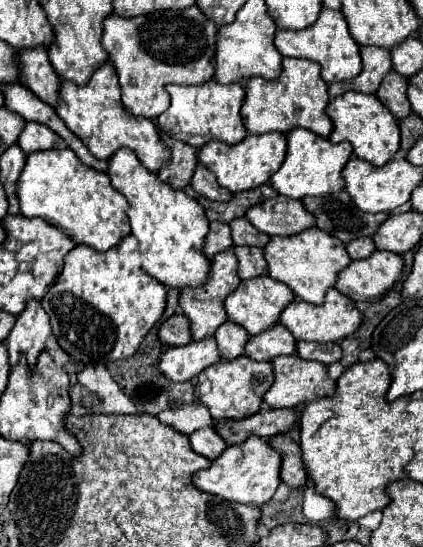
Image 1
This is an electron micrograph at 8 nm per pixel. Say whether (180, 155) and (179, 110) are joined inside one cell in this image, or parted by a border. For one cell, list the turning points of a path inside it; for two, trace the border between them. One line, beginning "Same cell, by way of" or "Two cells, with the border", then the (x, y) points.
Two cells, with the border (160, 133), (166, 134), (167, 136), (174, 138), (175, 140), (185, 142), (185, 144), (193, 146), (193, 148), (196, 148), (198, 151)

